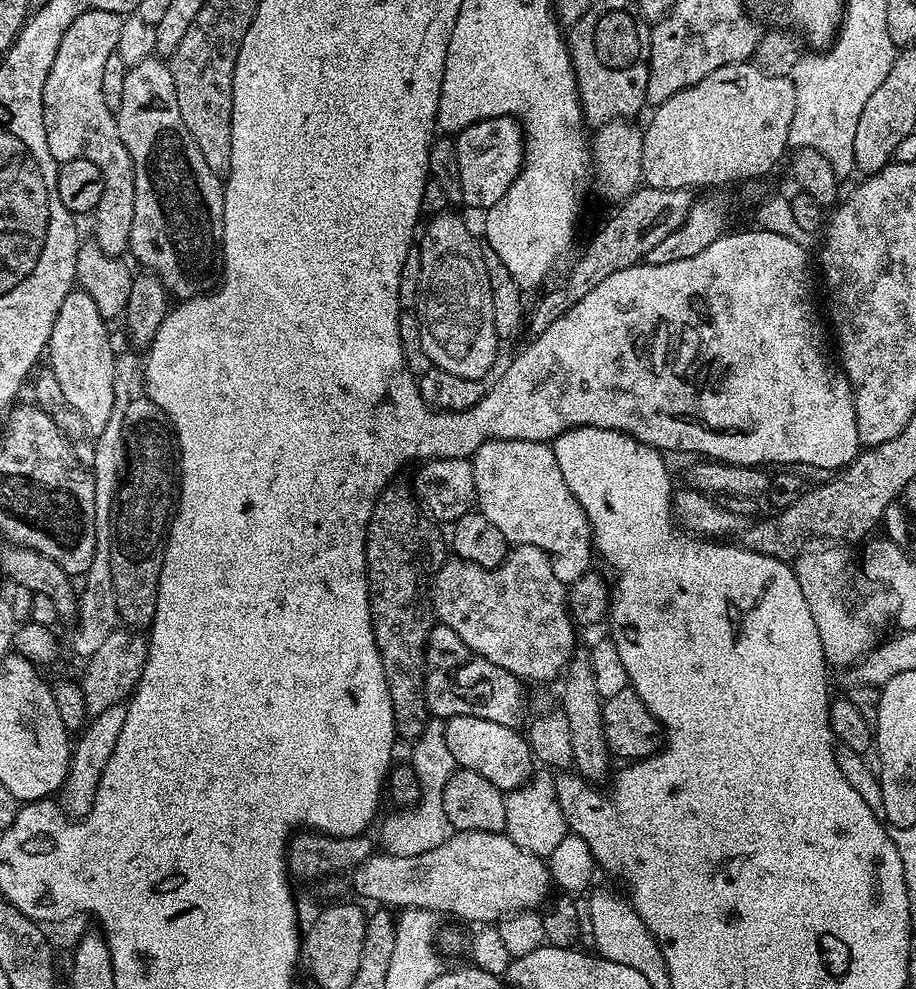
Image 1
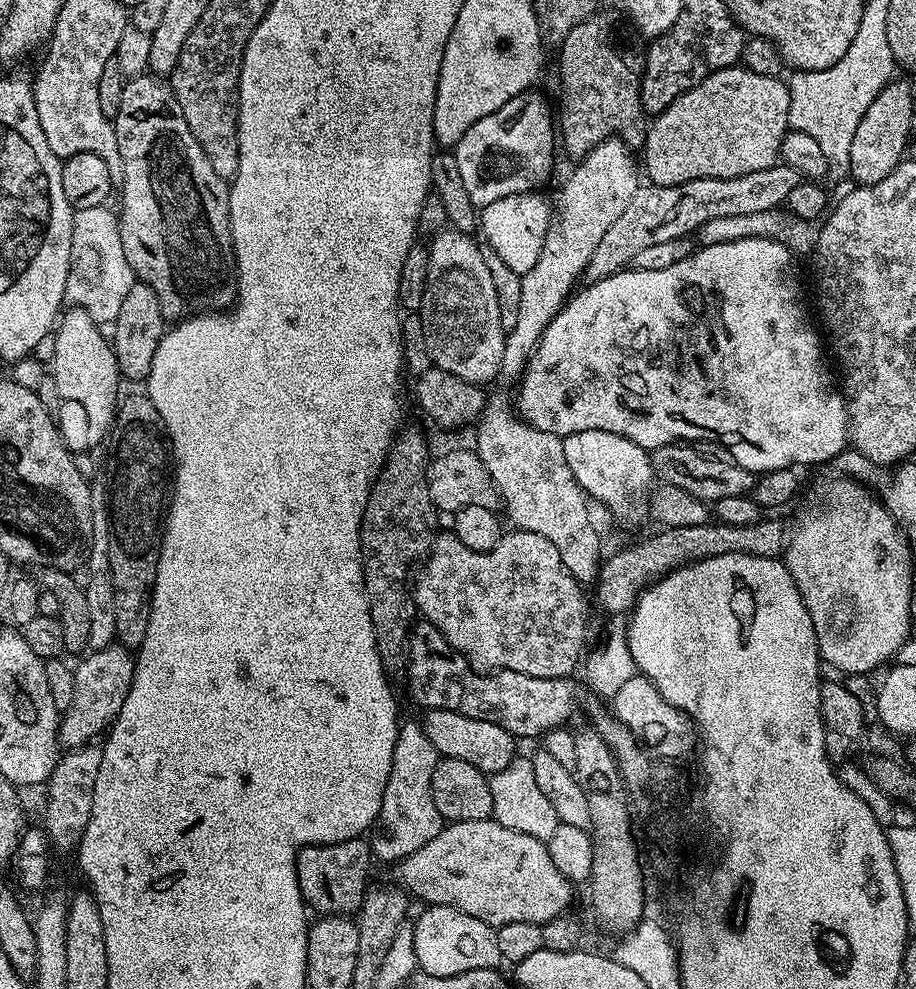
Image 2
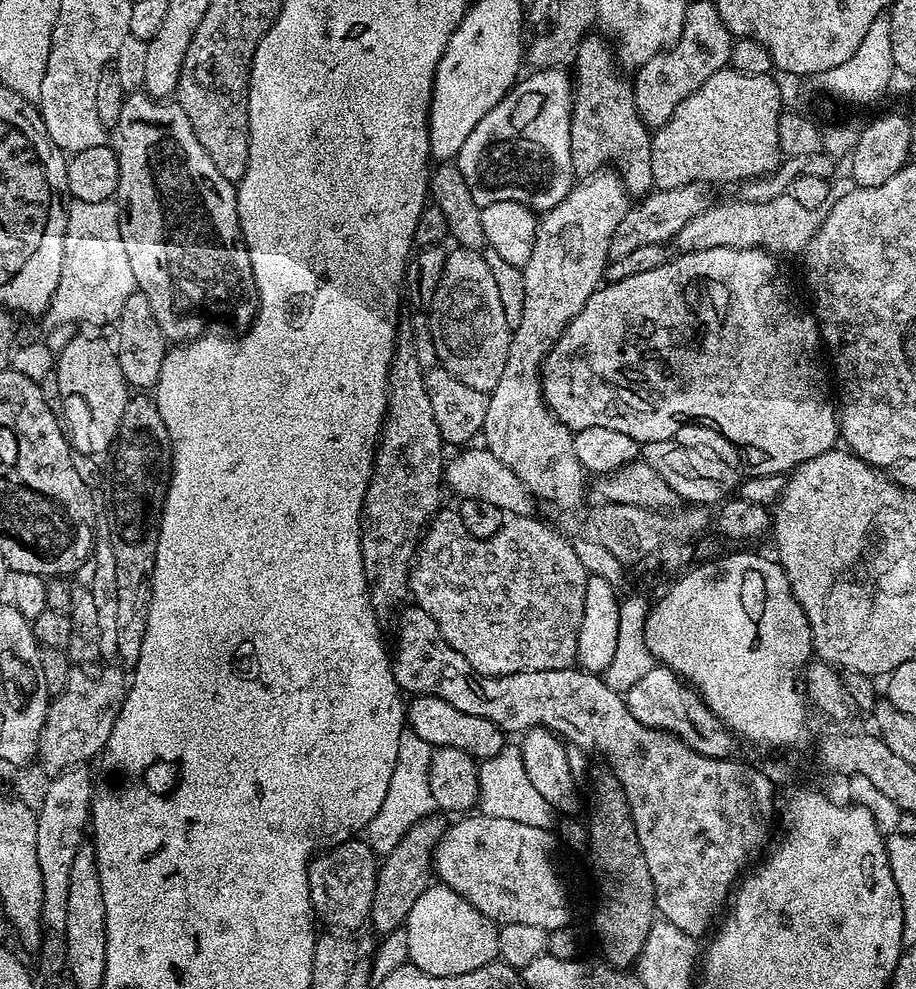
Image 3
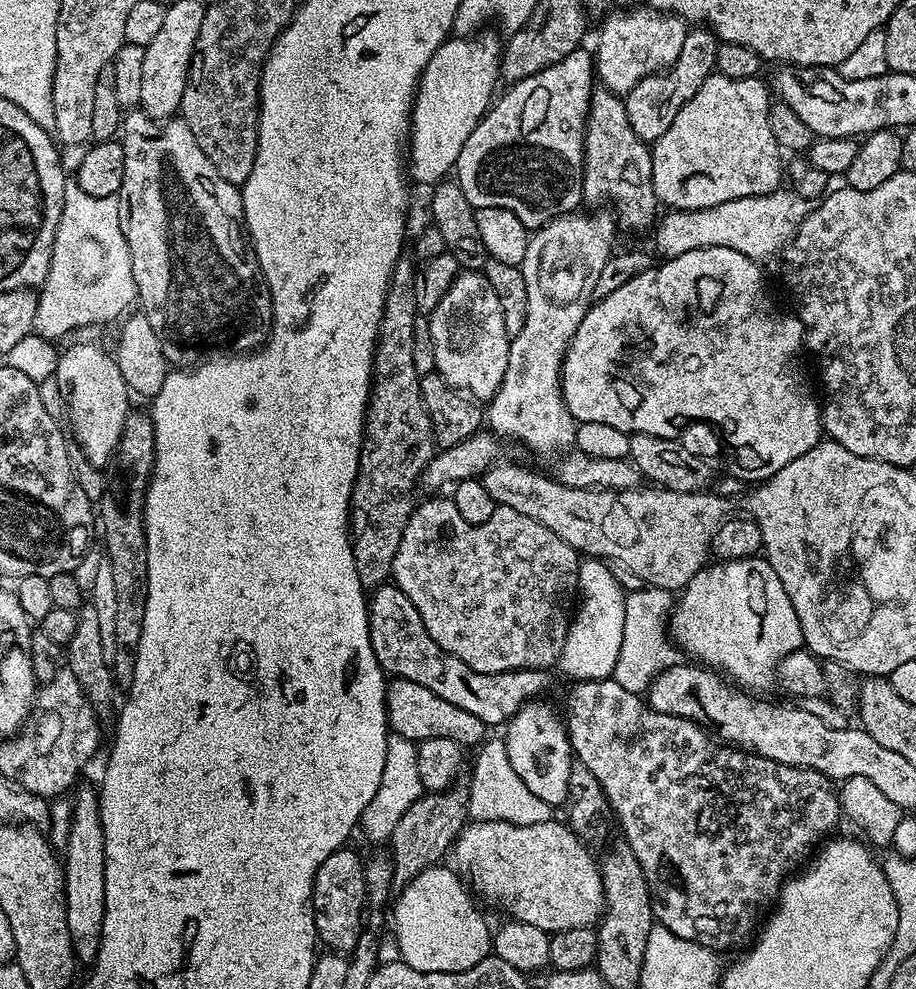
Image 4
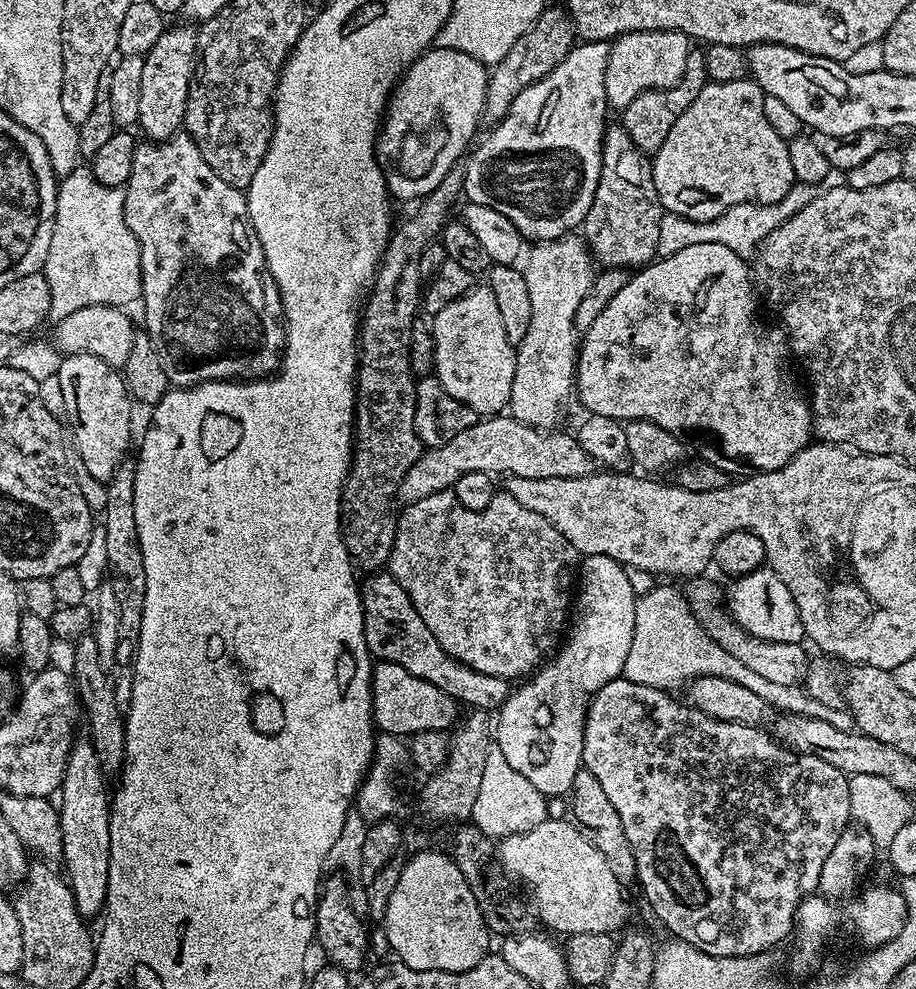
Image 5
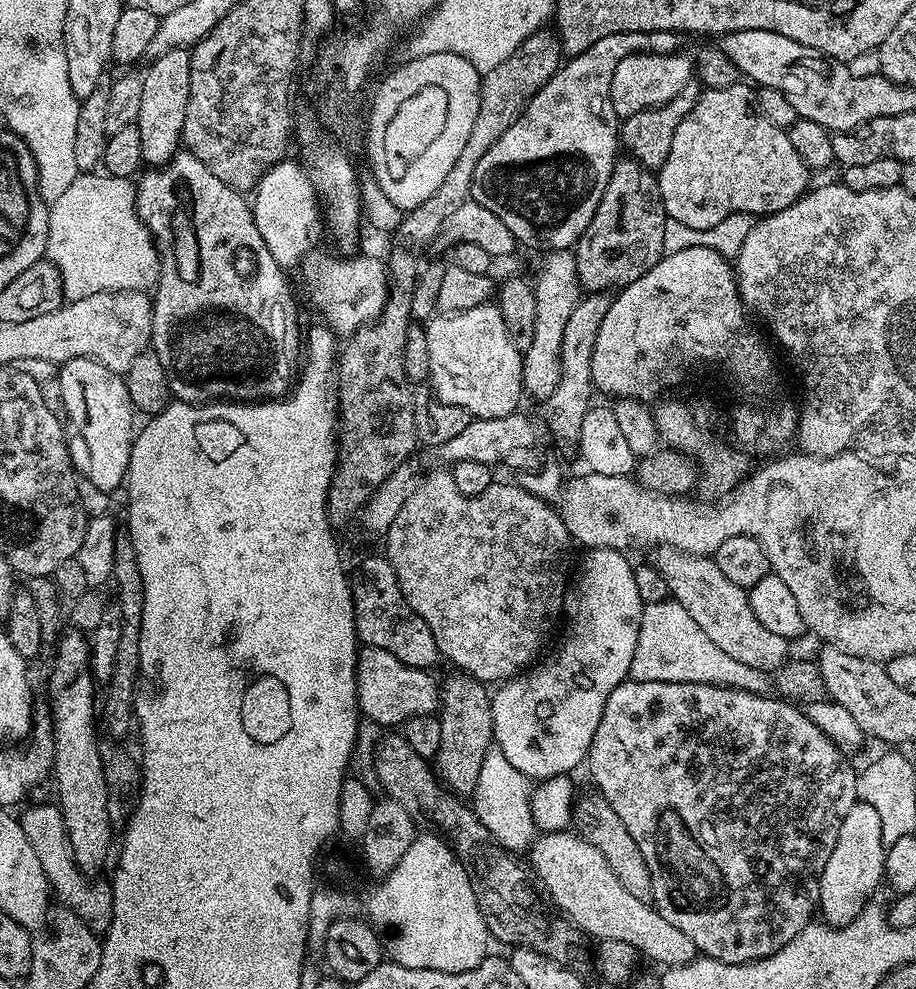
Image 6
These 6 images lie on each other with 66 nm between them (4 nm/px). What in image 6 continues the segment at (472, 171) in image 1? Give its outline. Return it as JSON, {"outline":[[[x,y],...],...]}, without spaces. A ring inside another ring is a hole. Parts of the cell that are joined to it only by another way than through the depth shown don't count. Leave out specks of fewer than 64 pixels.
{"outline":[[[670,30],[606,34],[606,38],[598,38],[598,42],[594,42],[594,46],[590,46],[590,50],[565,59],[559,70],[550,78],[550,82],[546,82],[546,86],[542,86],[542,90],[538,90],[538,94],[534,94],[534,98],[525,106],[519,118],[514,122],[514,126],[510,126],[510,130],[506,130],[506,134],[502,134],[502,138],[498,138],[498,142],[494,142],[494,146],[490,146],[490,150],[486,150],[486,154],[482,154],[478,166],[474,166],[471,199],[476,200],[491,213],[496,214],[498,218],[502,218],[502,223],[509,228],[510,234],[514,234],[517,245],[524,247],[525,244],[528,248],[541,248],[541,253],[544,254],[571,249],[586,230],[586,226],[590,226],[590,218],[594,218],[594,210],[598,210],[598,202],[602,202],[602,194],[606,194],[606,186],[610,182],[612,171],[618,159],[618,153],[616,153],[616,148],[618,152],[618,117],[610,98],[610,82],[614,78],[614,70],[618,66],[618,62],[636,52],[666,53],[677,51],[681,47],[680,40],[682,40],[681,33]]]}

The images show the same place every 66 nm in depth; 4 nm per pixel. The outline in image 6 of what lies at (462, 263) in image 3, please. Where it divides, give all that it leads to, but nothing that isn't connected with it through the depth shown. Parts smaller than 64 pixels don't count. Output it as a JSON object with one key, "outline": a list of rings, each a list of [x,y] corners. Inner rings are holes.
{"outline":[[[489,302],[482,306],[474,306],[474,310],[462,310],[451,314],[437,314],[427,321],[424,329],[426,334],[426,343],[430,346],[430,387],[436,393],[436,397],[442,402],[450,402],[450,406],[462,406],[462,410],[466,410],[475,419],[482,418],[506,418],[513,415],[517,411],[516,408],[520,404],[520,396],[525,395],[524,390],[524,357],[520,351],[514,346],[514,342],[510,342],[510,334],[506,334],[506,326],[502,326],[502,314],[495,303]]]}

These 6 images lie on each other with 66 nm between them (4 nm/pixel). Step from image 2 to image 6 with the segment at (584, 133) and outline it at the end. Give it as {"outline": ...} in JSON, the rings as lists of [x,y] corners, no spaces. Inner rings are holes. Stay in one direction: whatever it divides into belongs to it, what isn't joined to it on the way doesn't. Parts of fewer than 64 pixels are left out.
{"outline":[[[617,159],[594,218],[590,218],[590,226],[586,226],[574,245],[581,289],[585,293],[608,292],[642,278],[665,255],[663,238],[667,219],[657,177],[637,160]]]}

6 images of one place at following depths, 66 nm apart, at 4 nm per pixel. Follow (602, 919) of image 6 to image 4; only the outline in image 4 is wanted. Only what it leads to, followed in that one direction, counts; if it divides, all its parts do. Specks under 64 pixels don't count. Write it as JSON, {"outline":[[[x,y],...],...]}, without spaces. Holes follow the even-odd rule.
{"outline":[[[553,818],[546,822],[538,822],[530,826],[522,826],[521,824],[511,824],[505,820],[495,820],[494,822],[486,822],[485,820],[477,820],[468,822],[461,830],[460,835],[456,837],[455,843],[450,849],[450,856],[456,859],[454,868],[461,877],[472,879],[471,887],[474,889],[477,897],[485,896],[492,904],[497,904],[504,912],[509,912],[507,915],[513,920],[521,920],[530,926],[538,926],[538,930],[546,933],[561,932],[562,930],[574,930],[575,928],[587,928],[595,925],[600,917],[604,915],[604,887],[602,886],[602,878],[600,877],[599,863],[588,853],[589,845],[581,840],[567,823],[559,824],[559,819]]]}

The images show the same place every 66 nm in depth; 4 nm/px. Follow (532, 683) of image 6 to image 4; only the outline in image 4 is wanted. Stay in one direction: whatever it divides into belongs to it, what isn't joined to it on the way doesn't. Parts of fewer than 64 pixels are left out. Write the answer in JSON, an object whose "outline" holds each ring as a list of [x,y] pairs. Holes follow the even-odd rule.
{"outline":[[[599,558],[581,561],[577,591],[580,593],[578,603],[557,667],[574,682],[609,679],[622,644],[626,592],[614,578],[611,567]],[[529,702],[516,711],[516,715],[508,721],[508,736],[503,742],[508,747],[510,766],[514,766],[514,774],[526,782],[526,787],[542,802],[553,806],[563,805],[569,799],[571,762],[574,759],[572,744],[569,742],[565,721],[556,717],[556,712],[548,704]]]}

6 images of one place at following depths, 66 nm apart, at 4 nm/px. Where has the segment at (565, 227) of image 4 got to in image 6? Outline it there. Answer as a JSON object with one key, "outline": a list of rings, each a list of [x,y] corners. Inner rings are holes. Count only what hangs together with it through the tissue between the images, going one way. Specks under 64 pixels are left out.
{"outline":[[[571,251],[550,252],[543,257],[540,273],[534,276],[538,314],[534,318],[534,342],[522,353],[524,357],[524,390],[530,397],[543,398],[549,396],[558,386],[560,377],[560,347],[562,332],[566,330],[566,318],[570,318],[570,310],[580,300],[582,289],[576,258]]]}

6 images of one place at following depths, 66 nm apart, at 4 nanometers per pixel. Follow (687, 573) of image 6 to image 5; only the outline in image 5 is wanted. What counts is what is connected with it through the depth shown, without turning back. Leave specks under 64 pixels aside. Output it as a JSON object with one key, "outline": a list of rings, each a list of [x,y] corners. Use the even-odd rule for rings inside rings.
{"outline":[[[706,576],[691,577],[687,584],[684,593],[697,623],[706,629],[712,640],[718,642],[724,650],[737,658],[738,662],[745,663],[750,670],[757,671],[762,678],[767,678],[770,682],[794,685],[803,679],[805,670],[808,669],[810,656],[809,653],[806,654],[801,643],[770,643],[768,640],[758,639],[748,634],[725,609],[723,612],[720,604],[722,592],[719,592],[717,586],[706,579]]]}

